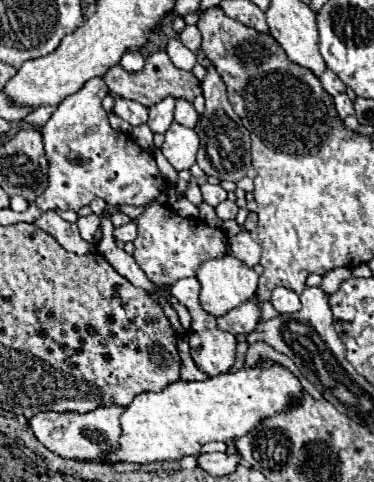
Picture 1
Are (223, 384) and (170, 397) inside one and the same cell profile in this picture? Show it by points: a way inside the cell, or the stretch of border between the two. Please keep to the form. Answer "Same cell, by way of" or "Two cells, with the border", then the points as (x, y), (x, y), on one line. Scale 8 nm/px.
Same cell, by way of (184, 401)

